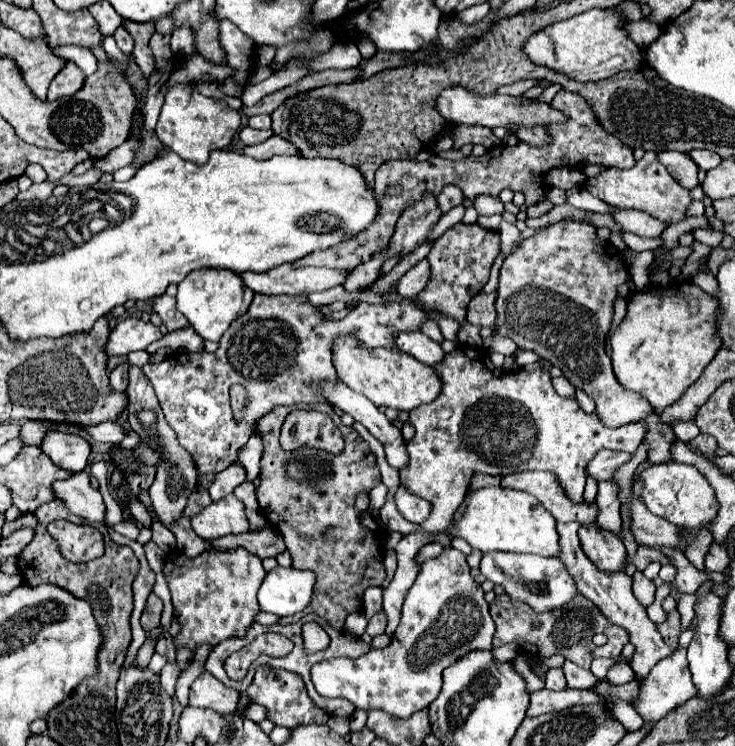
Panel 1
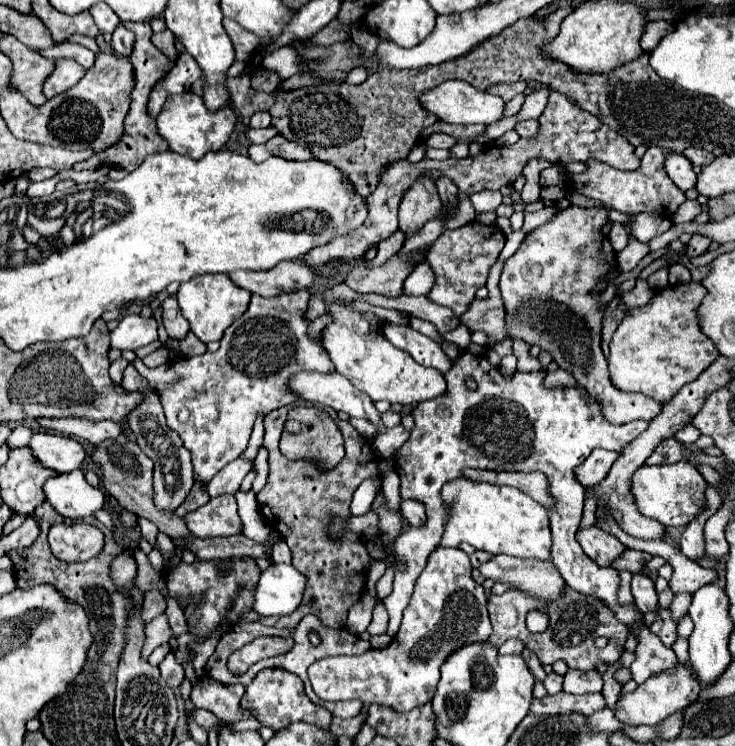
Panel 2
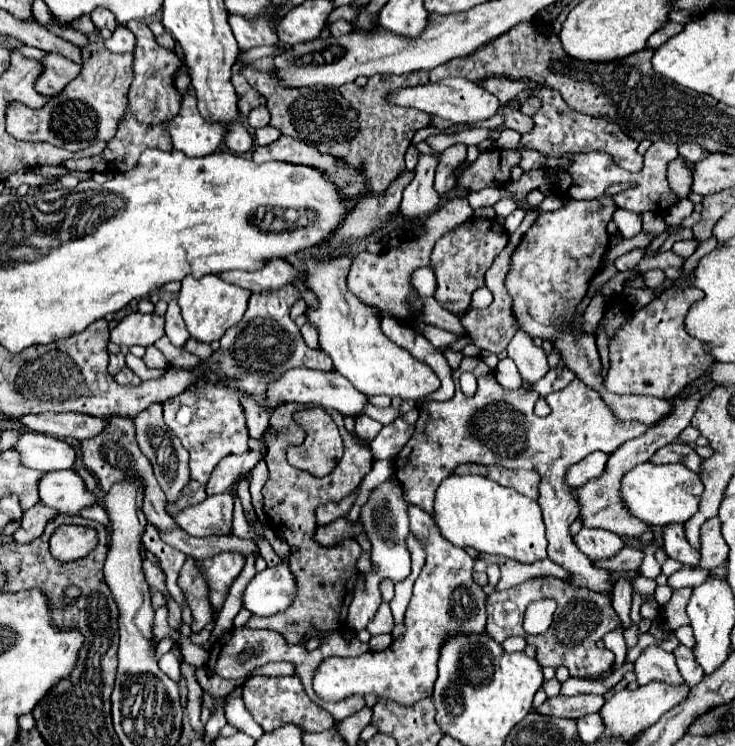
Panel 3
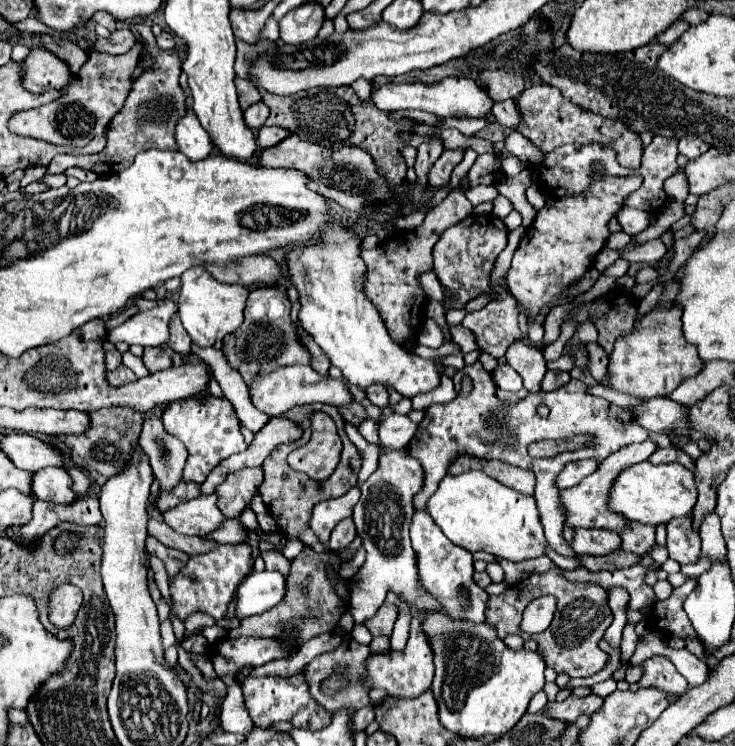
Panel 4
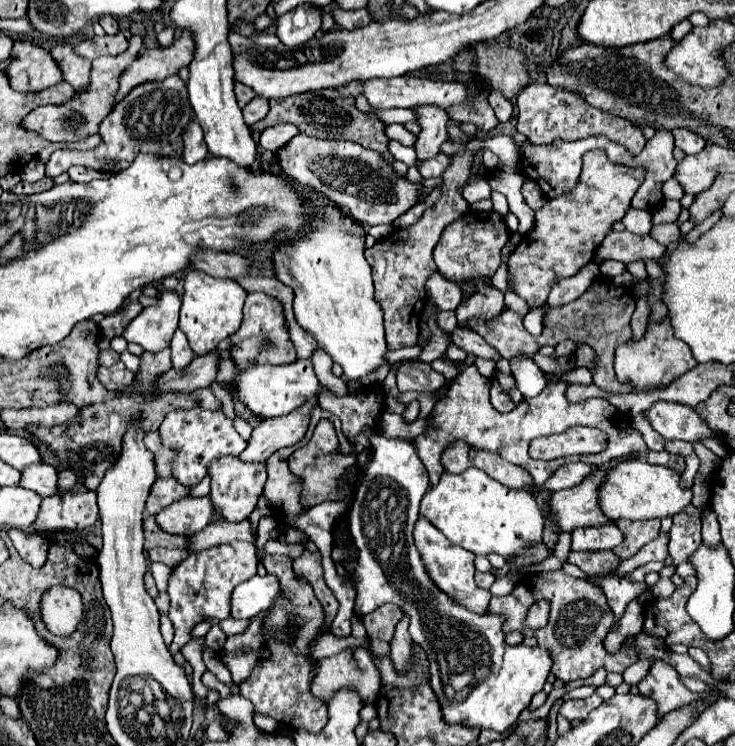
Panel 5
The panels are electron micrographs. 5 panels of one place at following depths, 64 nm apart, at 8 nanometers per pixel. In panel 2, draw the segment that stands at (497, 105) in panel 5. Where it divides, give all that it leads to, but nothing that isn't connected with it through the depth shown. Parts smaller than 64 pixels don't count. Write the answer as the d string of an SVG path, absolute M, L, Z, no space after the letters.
M524 120L524 122L516 124L514 130L518 132L520 138L534 138L538 134L538 128L540 128L538 120Z

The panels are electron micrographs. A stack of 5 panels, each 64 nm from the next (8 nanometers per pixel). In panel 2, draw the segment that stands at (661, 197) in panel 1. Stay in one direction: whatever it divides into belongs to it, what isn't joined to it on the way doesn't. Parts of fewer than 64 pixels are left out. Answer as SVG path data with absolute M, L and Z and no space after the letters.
M648 148L640 162L640 168L632 170L632 172L622 172L612 166L590 160L590 162L586 162L588 172L574 176L576 192L580 192L588 198L596 198L596 200L604 202L608 208L614 208L624 214L660 212L670 218L678 210L678 206L686 200L686 196L680 188L676 188L676 184L672 180L668 180L668 174L664 170L664 156L666 156L666 152L662 148Z

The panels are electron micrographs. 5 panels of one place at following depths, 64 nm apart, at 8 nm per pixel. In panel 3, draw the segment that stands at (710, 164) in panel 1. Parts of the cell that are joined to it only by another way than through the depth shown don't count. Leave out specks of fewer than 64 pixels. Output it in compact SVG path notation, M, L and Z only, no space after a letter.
M682 144L682 146L678 148L678 152L680 152L680 156L682 156L684 160L688 160L690 164L696 164L696 162L708 158L708 152L702 150L698 144Z

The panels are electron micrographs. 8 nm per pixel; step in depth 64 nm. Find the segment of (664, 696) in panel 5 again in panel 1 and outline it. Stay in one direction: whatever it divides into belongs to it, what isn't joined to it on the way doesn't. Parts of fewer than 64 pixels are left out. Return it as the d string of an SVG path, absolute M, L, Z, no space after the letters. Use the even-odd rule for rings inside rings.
M456 346L456 350L452 350L450 354L446 354L442 362L434 364L434 370L436 370L436 374L438 374L440 380L442 380L442 392L440 392L440 395L432 403L419 406L409 414L408 422L416 428L416 436L406 444L406 446L408 446L408 452L410 452L410 464L408 464L408 468L406 468L404 472L400 472L400 482L402 482L410 492L414 492L414 494L418 494L420 498L432 502L434 508L432 508L432 516L428 516L428 520L424 520L424 522L420 524L420 526L422 526L422 532L406 534L406 536L400 540L400 544L396 546L396 552L398 552L398 570L396 570L396 574L394 574L392 584L384 590L384 612L386 612L386 616L388 616L388 628L386 628L386 634L388 634L388 636L392 636L392 630L396 630L396 626L398 626L398 622L400 622L400 608L402 608L406 590L412 586L412 582L416 580L416 572L420 570L420 568L414 564L414 556L418 554L418 550L420 550L424 544L430 542L430 536L428 536L430 532L442 532L442 530L446 530L446 528L450 526L452 514L454 514L454 510L462 504L462 498L466 496L468 486L470 486L470 480L472 480L472 476L474 476L476 472L502 474L502 476L506 476L506 474L518 472L518 470L550 470L550 472L554 472L554 474L560 478L560 484L564 482L564 490L568 492L568 498L572 498L572 500L582 500L582 492L584 492L584 484L586 484L586 476L588 476L588 474L586 474L586 466L588 466L588 462L592 460L592 456L596 456L598 450L608 448L608 450L636 452L636 448L638 448L638 446L642 444L642 440L644 440L644 422L632 422L632 424L626 424L626 426L620 426L620 428L608 428L608 426L604 426L604 424L600 422L600 418L598 418L596 414L584 414L576 400L558 396L556 390L554 390L552 384L550 384L548 374L542 372L540 368L538 368L536 372L532 372L532 374L526 374L524 370L518 370L518 372L506 372L506 374L504 374L502 368L496 368L496 366L494 366L488 355L489 353L486 352L484 348ZM558 524L558 532L560 532L560 544L562 544L562 552L560 552L560 560L564 560L564 566L568 568L568 572L572 572L572 576L576 576L576 584L580 584L580 592L598 606L598 610L604 614L604 618L620 628L624 628L630 634L630 642L636 646L634 658L632 658L632 668L636 672L636 676L646 676L652 666L662 660L664 656L668 656L672 652L672 648L668 648L656 628L654 622L650 622L650 618L646 616L646 608L638 602L638 598L632 592L632 576L628 576L626 572L616 572L616 574L604 574L600 572L582 552L580 542L578 542L578 528L580 524Z

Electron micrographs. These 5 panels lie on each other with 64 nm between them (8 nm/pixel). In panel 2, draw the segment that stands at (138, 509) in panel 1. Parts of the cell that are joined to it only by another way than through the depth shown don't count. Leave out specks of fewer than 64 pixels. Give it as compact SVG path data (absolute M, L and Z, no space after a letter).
M138 518L138 526L140 526L140 530L142 530L142 536L144 536L154 548L158 548L158 546L156 546L156 534L158 534L158 528L156 528L150 520L146 520L146 518Z

